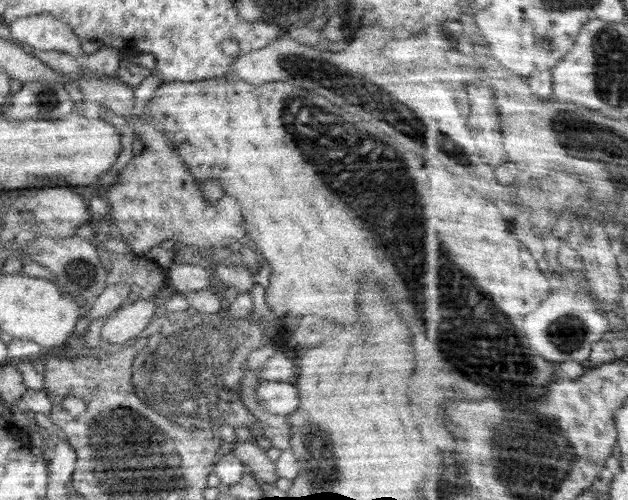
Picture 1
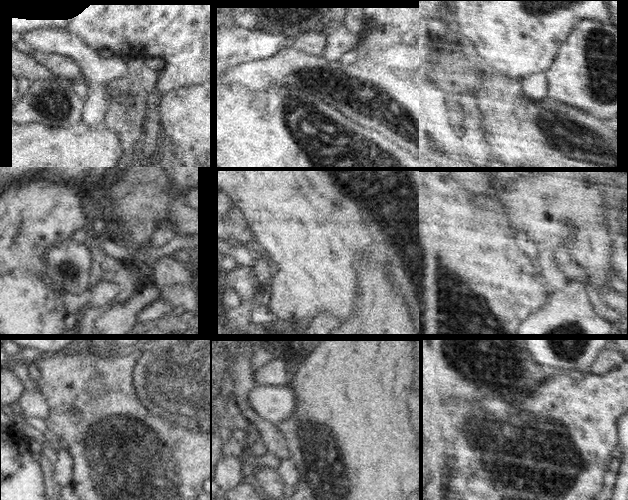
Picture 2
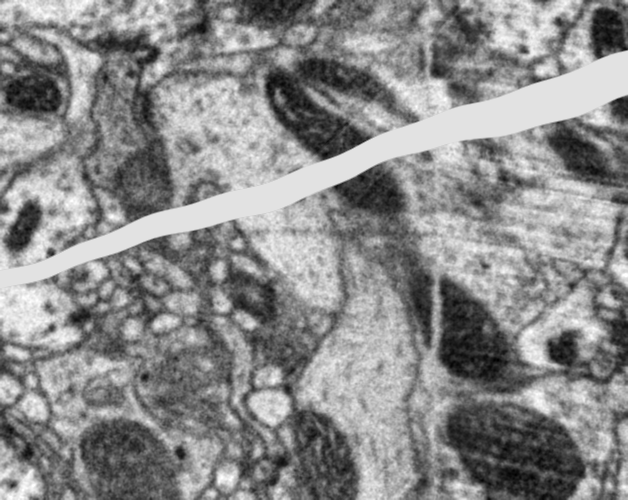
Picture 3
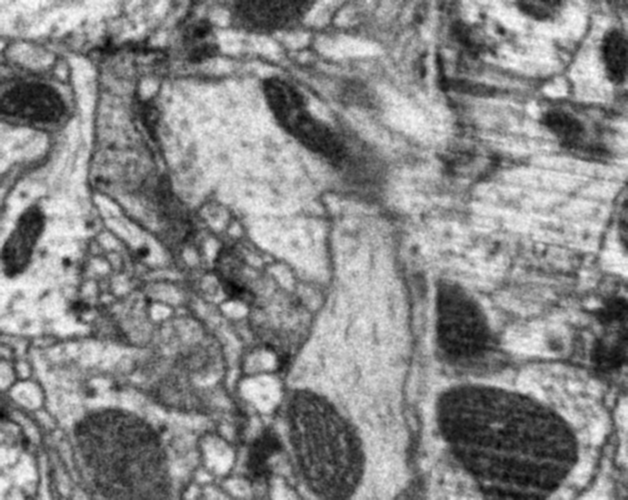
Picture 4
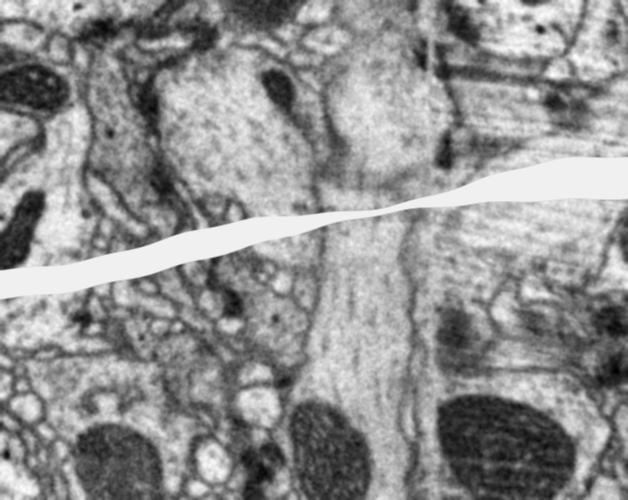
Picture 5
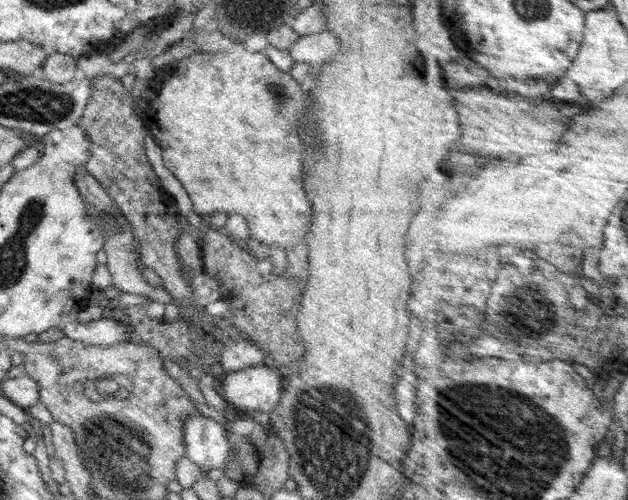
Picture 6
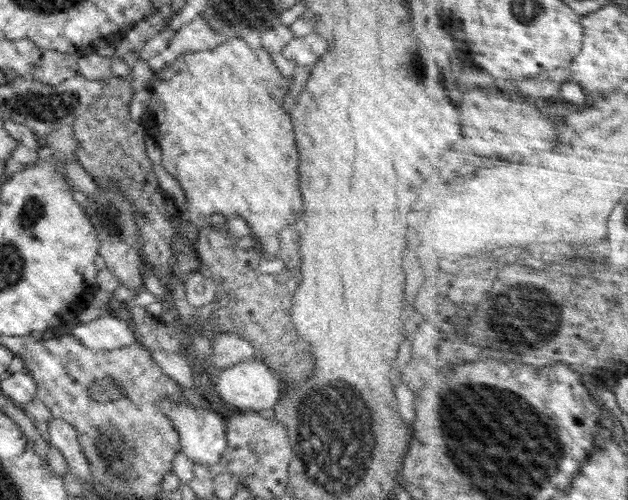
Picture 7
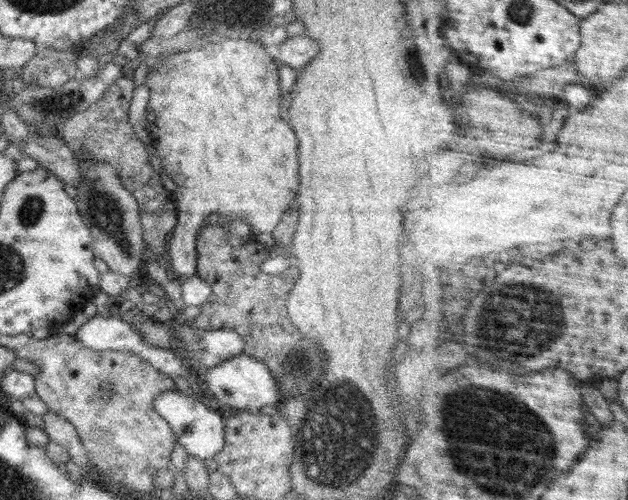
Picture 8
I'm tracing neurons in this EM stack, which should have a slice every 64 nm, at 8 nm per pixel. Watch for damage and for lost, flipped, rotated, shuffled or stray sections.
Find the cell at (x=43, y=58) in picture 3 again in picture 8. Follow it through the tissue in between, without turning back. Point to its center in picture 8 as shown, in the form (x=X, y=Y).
(x=6, y=53)

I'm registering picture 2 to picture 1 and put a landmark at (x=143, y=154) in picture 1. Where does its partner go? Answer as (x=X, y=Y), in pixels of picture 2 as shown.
(x=154, y=158)

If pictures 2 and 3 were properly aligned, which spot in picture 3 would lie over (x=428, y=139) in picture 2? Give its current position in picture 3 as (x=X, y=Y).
(x=444, y=155)

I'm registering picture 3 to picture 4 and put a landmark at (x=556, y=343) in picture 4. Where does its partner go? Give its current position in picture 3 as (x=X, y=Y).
(x=558, y=352)

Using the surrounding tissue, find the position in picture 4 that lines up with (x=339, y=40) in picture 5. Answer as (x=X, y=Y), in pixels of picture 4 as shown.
(x=340, y=48)

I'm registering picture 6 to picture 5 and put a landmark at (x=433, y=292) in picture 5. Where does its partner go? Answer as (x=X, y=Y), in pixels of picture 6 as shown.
(x=432, y=285)

